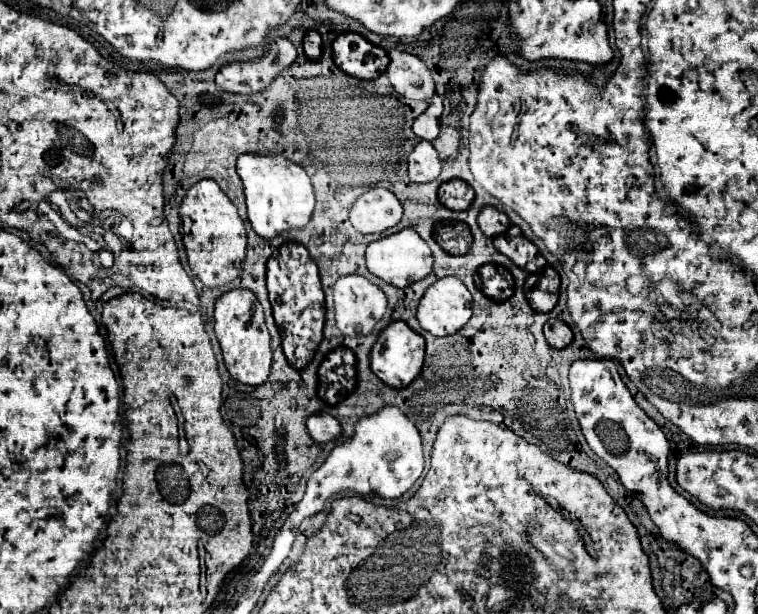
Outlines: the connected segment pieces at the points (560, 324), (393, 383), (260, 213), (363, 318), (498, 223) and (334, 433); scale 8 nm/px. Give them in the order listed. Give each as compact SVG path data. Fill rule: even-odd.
M550 319L550 321L546 321L544 335L546 335L546 341L552 347L556 347L556 349L562 349L562 347L566 347L566 345L572 343L572 331L570 331L570 327L562 319Z
M394 321L388 327L384 327L370 351L372 371L376 373L378 379L382 379L390 387L406 387L408 383L412 383L418 377L422 363L424 363L424 339L402 321Z
M244 153L238 157L236 169L244 185L248 221L260 237L272 239L286 229L304 227L310 221L314 211L314 191L310 177L298 163L288 161L282 155Z
M342 275L334 283L334 313L344 335L368 335L386 313L386 295L362 275Z
M486 205L480 213L478 213L478 225L480 229L486 233L486 237L496 237L500 233L504 233L510 227L510 221L506 217L506 213L498 211L492 205Z
M312 413L306 419L306 429L316 443L326 443L340 437L340 423L328 413Z

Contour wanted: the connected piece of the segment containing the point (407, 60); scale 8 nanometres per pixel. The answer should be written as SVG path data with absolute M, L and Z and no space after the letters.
M390 49L388 57L390 65L386 67L386 75L394 91L408 99L430 101L434 95L434 81L424 61L398 49Z

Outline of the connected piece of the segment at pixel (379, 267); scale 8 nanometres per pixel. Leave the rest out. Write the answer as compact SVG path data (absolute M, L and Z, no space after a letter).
M402 229L390 237L372 241L366 247L366 267L370 269L370 273L396 287L406 287L408 283L424 279L426 275L430 275L432 263L434 259L430 247L420 239L420 235L414 229Z

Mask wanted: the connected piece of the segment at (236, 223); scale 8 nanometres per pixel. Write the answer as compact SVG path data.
M202 179L200 183L196 183L186 191L186 197L182 199L180 205L180 219L184 221L182 243L192 273L206 287L220 287L232 283L244 265L246 231L234 203L218 187L214 179Z

